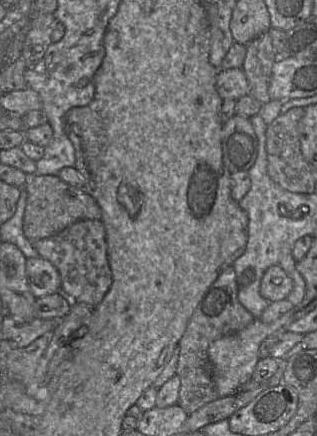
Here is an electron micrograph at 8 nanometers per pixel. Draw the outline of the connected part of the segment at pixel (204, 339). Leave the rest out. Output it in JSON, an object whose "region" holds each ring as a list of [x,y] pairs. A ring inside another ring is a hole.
{"region":[[[230,266],[219,274],[204,294],[179,341],[180,350],[176,375],[180,378],[181,386],[178,404],[188,415],[220,398],[212,379],[208,358],[210,344],[217,339],[240,331],[255,319],[241,305],[237,294],[237,277],[233,266]]]}

